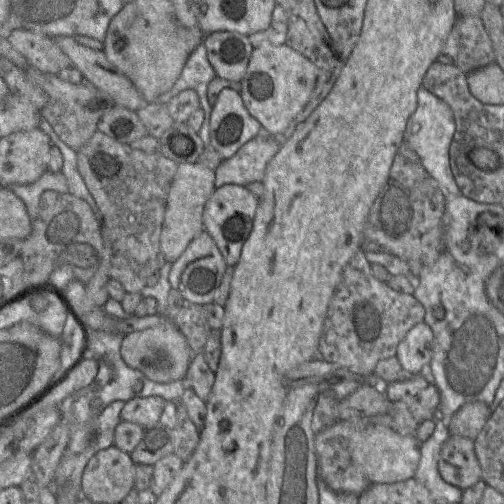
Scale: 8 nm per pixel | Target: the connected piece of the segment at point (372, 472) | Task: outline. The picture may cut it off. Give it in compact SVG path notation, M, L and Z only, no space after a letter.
M369 426L353 436L351 456L372 484L390 484L414 478L420 462L420 442L415 435L401 435L385 426Z

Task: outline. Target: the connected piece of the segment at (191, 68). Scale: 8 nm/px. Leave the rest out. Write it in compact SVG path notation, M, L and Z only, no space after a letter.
M204 40L189 55L183 70L172 88L158 97L158 102L166 104L174 96L185 89L193 89L200 100L200 108L204 111L204 120L198 134L205 146L210 141L210 117L212 107L208 103L207 87L216 77L216 72L207 57Z

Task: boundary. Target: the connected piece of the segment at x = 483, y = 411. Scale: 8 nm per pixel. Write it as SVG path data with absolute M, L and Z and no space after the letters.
M472 401L462 405L448 422L451 435L475 440L492 413L490 405L483 401Z

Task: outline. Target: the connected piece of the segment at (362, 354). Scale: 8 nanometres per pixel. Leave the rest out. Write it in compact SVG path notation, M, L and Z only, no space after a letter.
M358 249L329 303L316 358L369 378L380 360L396 355L400 341L413 326L423 322L424 316L423 305L413 295L396 292L373 276L364 252Z

